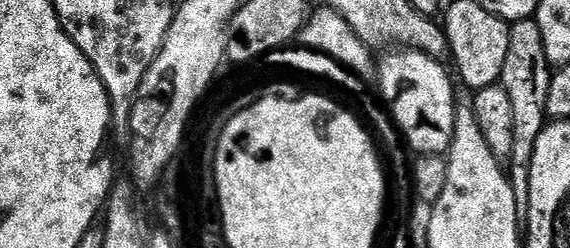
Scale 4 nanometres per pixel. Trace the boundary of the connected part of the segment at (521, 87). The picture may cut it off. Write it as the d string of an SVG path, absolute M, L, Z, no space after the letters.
M536 19L517 20L511 25L510 54L506 54L506 66L502 83L514 102L514 134L516 145L512 147L511 163L516 163L516 174L513 187L516 190L517 204L528 203L528 171L532 168L532 151L536 149L536 139L546 127L548 116L548 95L554 75L553 65L546 58L546 46L542 38L542 30Z

